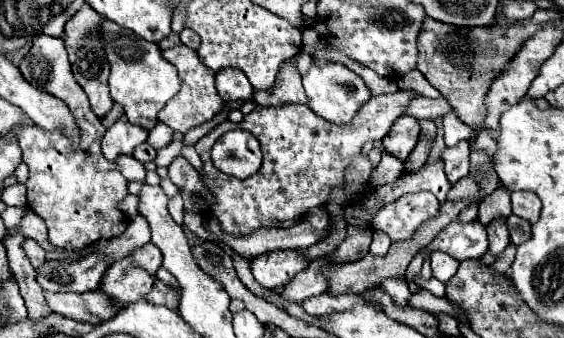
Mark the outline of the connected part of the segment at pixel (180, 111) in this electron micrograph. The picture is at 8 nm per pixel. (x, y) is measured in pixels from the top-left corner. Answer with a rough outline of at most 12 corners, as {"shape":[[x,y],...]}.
{"shape":[[184,45],[162,51],[180,91],[158,121],[188,133],[222,111],[214,71]]}

